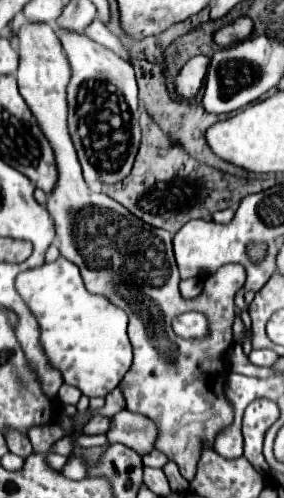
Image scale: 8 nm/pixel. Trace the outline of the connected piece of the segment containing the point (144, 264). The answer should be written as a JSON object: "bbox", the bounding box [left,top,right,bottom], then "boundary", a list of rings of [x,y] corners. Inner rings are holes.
{"bbox":[17,24,245,482],"boundary":[[[23,24],[19,28],[17,40],[19,40],[19,70],[17,70],[19,92],[23,100],[27,102],[27,106],[31,108],[41,132],[47,136],[55,152],[55,164],[57,164],[59,178],[57,178],[53,192],[47,198],[47,210],[51,218],[55,220],[61,256],[79,266],[85,288],[91,294],[103,294],[115,306],[127,312],[129,340],[133,344],[133,366],[129,368],[129,372],[125,374],[121,382],[125,398],[127,398],[127,410],[139,412],[157,424],[159,438],[157,438],[155,448],[161,450],[169,460],[173,460],[179,466],[181,476],[191,482],[195,476],[201,448],[205,444],[213,444],[217,432],[229,426],[233,420],[233,408],[229,400],[225,398],[225,380],[229,374],[227,372],[227,350],[233,344],[233,338],[231,338],[231,326],[235,318],[233,298],[245,282],[245,270],[239,264],[227,264],[219,268],[219,272],[205,282],[203,292],[197,298],[193,300],[181,298],[179,270],[173,258],[171,234],[159,228],[151,230],[149,224],[133,216],[119,202],[111,200],[109,196],[91,192],[81,176],[77,152],[73,148],[69,128],[67,128],[67,84],[71,80],[71,66],[67,64],[67,56],[61,48],[61,42],[55,30],[49,24]],[[187,310],[197,310],[207,316],[211,334],[205,340],[181,340],[171,330],[171,320],[177,314],[187,312]]]}

